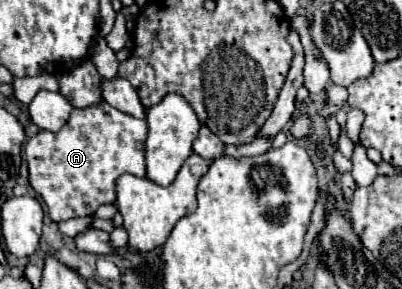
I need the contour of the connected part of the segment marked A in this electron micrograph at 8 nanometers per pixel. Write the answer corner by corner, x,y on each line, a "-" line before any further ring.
107,102
89,108
73,108
59,132
41,130
29,138
25,156
29,162
29,182
47,204
53,222
95,214
97,206
113,204
113,182
121,174
145,176
147,122
119,112

